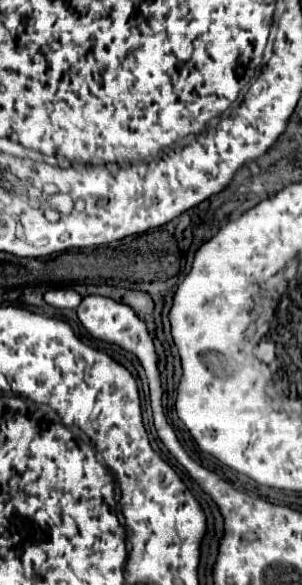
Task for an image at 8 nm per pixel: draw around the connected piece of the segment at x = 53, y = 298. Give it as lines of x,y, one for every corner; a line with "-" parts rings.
49,290
45,292
45,302
55,308
77,308
81,296
73,290

